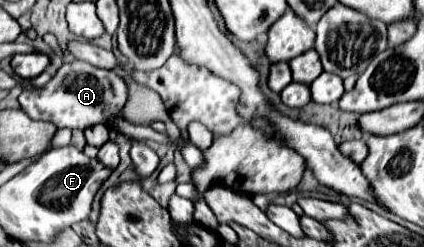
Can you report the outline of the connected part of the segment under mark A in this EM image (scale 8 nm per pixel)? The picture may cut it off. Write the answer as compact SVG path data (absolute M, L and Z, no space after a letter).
M73 61L65 63L53 79L37 91L23 91L19 95L21 109L31 117L39 121L51 121L57 127L69 127L69 129L85 129L95 123L105 123L107 115L117 117L121 113L121 107L127 101L127 85L115 71L97 69L85 61Z

